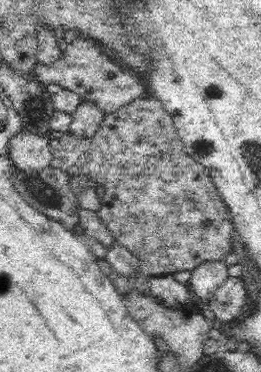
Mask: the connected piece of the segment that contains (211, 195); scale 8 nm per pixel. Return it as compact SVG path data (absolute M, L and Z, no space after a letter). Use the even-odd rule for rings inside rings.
M137 99L133 100L127 105L123 105L113 111L113 113L105 114L99 129L95 131L91 137L77 137L72 133L62 134L57 140L51 141L51 151L53 152L53 167L61 169L67 172L68 177L89 177L93 178L97 182L97 187L101 191L101 219L103 223L110 230L110 233L114 237L115 241L122 246L127 248L135 257L138 259L140 273L145 277L159 276L164 274L173 274L176 271L187 270L192 272L197 265L204 261L217 261L222 260L225 256L232 252L231 250L231 236L234 233L233 222L231 216L229 216L229 210L223 202L223 198L217 192L215 184L209 176L207 170L198 162L195 161L188 153L185 153L184 145L181 143L180 137L178 136L177 128L174 126L173 118L165 111L163 104L159 99Z

